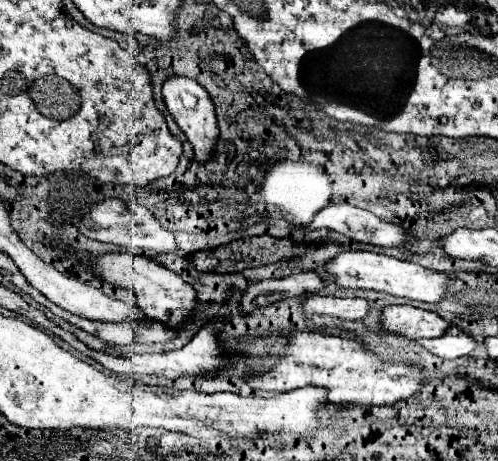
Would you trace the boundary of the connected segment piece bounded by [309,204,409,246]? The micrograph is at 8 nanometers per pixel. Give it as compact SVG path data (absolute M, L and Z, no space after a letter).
M331 204L325 210L321 210L315 216L315 222L309 224L309 230L321 228L377 246L395 246L409 240L409 236L403 232L401 226L385 222L375 214L371 214L369 210L351 204Z

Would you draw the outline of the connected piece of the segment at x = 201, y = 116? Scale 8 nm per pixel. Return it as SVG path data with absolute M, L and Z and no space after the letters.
M169 76L163 82L163 100L165 100L165 106L167 106L169 114L173 116L177 126L183 130L183 134L191 142L191 146L195 150L195 158L199 162L207 162L211 158L213 148L215 148L215 140L219 136L219 128L217 128L217 118L215 118L213 102L211 102L209 94L205 92L205 88L197 80L193 80L193 78Z

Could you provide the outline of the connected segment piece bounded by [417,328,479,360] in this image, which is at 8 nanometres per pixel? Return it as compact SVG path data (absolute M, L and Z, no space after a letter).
M449 328L449 332L445 332L445 336L439 336L439 338L417 340L417 344L435 356L451 358L451 360L459 358L459 356L467 356L479 346L479 342L475 338L467 336L459 328Z

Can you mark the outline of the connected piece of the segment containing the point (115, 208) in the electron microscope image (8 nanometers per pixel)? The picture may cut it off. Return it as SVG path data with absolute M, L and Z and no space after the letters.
M105 198L105 200L97 202L91 208L91 212L81 218L79 232L85 234L87 238L93 238L99 242L111 242L111 244L117 244L123 248L139 248L139 250L145 250L151 254L177 252L173 234L169 230L165 230L145 206L139 206L135 202L123 202L117 198Z

